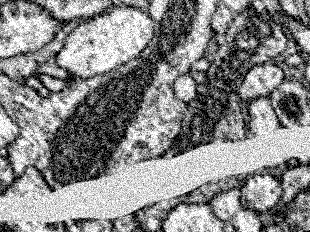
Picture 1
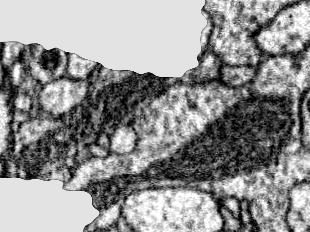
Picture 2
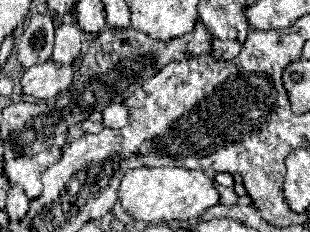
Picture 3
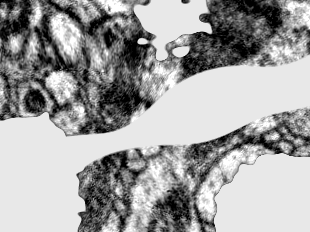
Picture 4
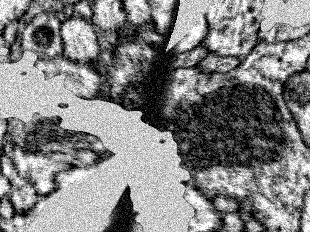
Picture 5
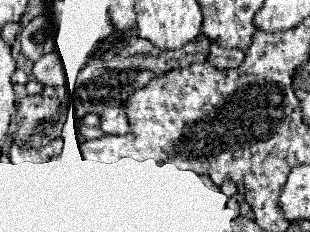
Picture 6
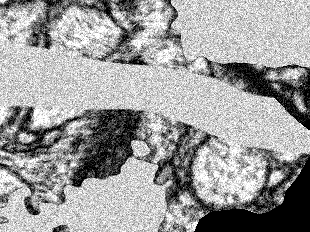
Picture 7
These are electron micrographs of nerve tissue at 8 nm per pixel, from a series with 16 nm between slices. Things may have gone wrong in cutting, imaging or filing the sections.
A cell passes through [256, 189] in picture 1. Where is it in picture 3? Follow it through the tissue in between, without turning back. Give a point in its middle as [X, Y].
[91, 14]

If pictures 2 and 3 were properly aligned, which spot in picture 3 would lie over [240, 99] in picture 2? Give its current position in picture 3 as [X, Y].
[229, 73]

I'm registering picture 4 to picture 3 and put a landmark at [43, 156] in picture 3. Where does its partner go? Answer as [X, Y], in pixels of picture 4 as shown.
[114, 214]

